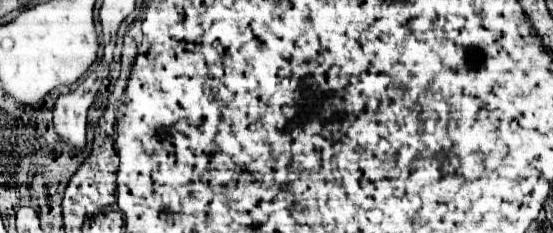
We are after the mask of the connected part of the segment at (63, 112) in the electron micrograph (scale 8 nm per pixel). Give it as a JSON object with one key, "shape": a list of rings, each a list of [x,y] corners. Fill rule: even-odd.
{"shape":[[[91,72],[89,78],[83,84],[79,84],[73,92],[61,94],[55,100],[53,110],[55,130],[73,148],[83,150],[86,146],[87,110],[91,108],[99,84],[107,74],[109,72]]]}

